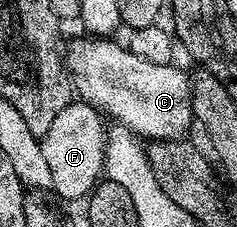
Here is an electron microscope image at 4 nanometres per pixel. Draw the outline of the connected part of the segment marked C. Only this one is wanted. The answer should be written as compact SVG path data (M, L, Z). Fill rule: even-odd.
M84 37L79 39L71 48L66 48L65 62L71 74L74 90L82 102L90 107L98 107L108 120L123 125L135 135L147 141L174 141L184 138L187 130L193 126L191 107L192 76L182 71L178 65L157 65L147 61L138 50L130 51L110 38Z

